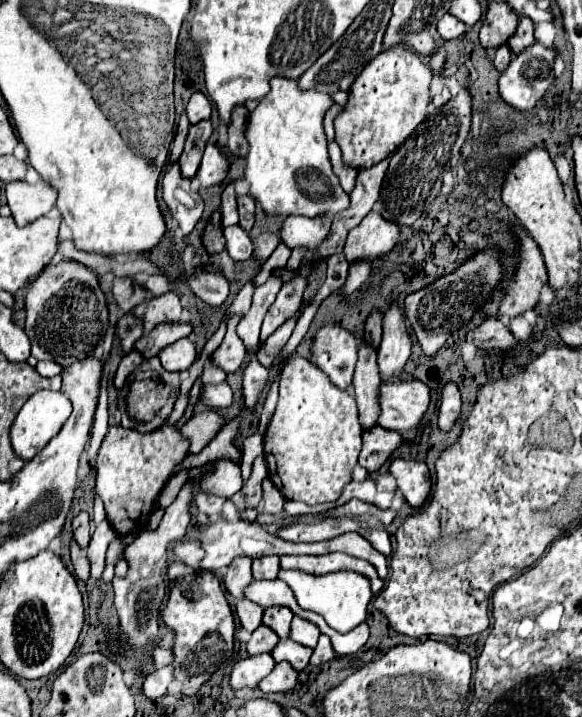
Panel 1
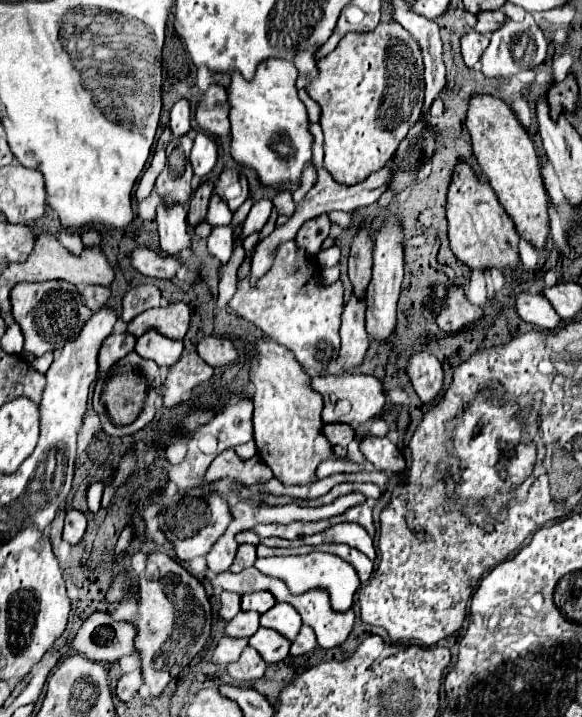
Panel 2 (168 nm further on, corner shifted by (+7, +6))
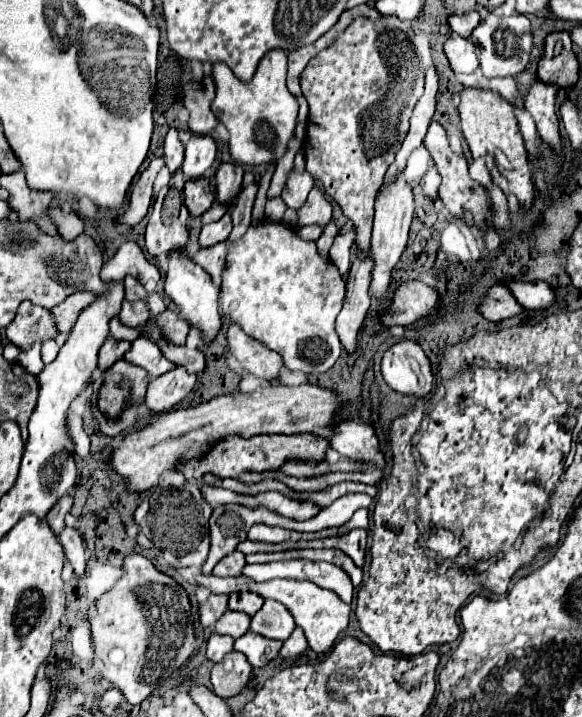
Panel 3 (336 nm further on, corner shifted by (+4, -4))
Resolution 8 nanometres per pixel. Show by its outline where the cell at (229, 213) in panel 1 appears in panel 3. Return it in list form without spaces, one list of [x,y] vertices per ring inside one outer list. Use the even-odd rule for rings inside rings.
[[[226,213],[220,221],[208,223],[202,227],[200,239],[198,239],[200,247],[206,249],[206,247],[212,247],[216,243],[224,243],[228,239],[230,231],[232,231],[232,217],[230,217],[230,213]]]

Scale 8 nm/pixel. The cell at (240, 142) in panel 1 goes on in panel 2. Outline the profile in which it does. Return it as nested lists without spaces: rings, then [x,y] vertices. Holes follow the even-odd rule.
[[[211,85],[197,107],[195,119],[197,119],[197,125],[213,137],[229,135],[231,127],[229,127],[227,89],[221,85]]]

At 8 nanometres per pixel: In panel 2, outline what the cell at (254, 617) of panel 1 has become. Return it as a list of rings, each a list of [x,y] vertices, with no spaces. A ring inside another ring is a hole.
[[[223,591],[221,597],[219,597],[219,601],[221,601],[219,615],[221,615],[223,619],[227,619],[227,621],[229,621],[231,617],[235,617],[235,613],[241,611],[241,609],[239,609],[239,595],[237,595],[237,593]]]

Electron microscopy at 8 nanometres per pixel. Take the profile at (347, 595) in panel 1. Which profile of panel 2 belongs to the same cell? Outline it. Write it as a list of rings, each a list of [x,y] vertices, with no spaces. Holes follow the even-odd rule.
[[[309,553],[309,555],[297,555],[297,557],[267,557],[267,559],[257,559],[255,567],[265,575],[285,581],[291,593],[307,593],[307,589],[313,589],[313,587],[327,589],[331,609],[335,609],[337,613],[345,613],[347,609],[351,609],[353,595],[361,585],[355,569],[347,565],[347,561],[329,553]]]

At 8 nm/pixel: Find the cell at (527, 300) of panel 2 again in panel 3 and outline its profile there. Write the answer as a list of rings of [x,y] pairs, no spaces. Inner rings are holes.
[[[492,285],[488,289],[488,293],[478,301],[476,309],[488,321],[502,321],[502,319],[508,319],[512,315],[518,315],[518,313],[526,311],[516,303],[512,293],[502,285]]]

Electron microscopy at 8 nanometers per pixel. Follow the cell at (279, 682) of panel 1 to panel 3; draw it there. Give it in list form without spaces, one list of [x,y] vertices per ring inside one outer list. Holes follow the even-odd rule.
[[[230,651],[222,663],[214,663],[210,671],[210,683],[218,697],[238,695],[250,681],[250,663],[238,651]]]

